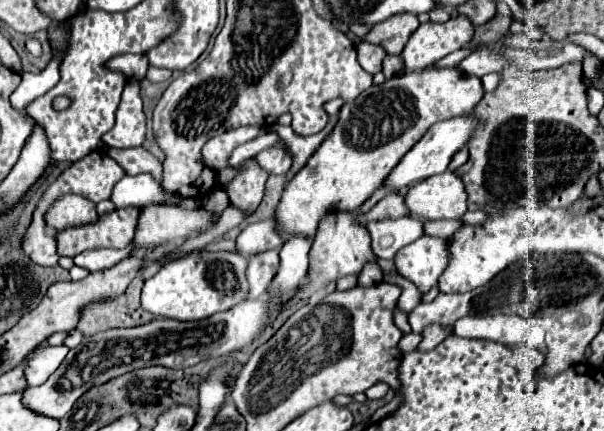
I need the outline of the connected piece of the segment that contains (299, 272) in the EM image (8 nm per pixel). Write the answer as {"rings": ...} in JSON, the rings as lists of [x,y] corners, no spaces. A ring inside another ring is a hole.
{"rings":[[[300,235],[290,237],[282,249],[280,249],[280,269],[278,277],[274,277],[274,285],[270,285],[270,291],[280,293],[294,289],[298,281],[302,281],[308,273],[308,251],[312,247],[312,239]]]}

